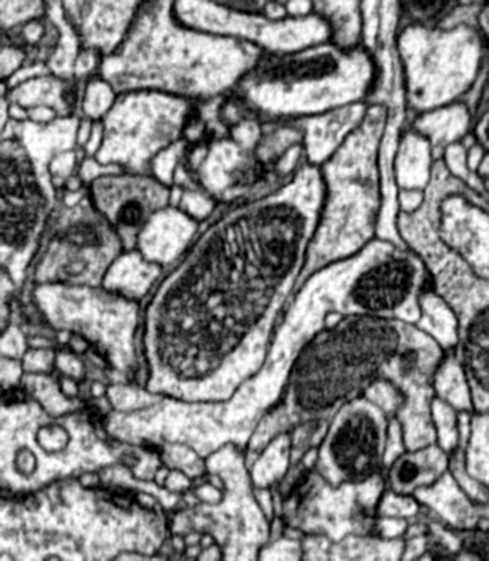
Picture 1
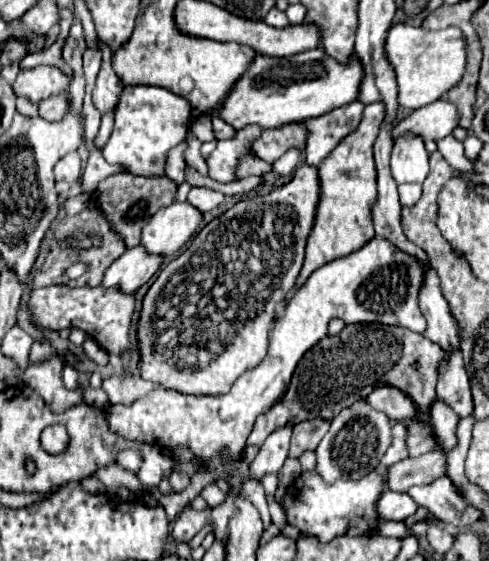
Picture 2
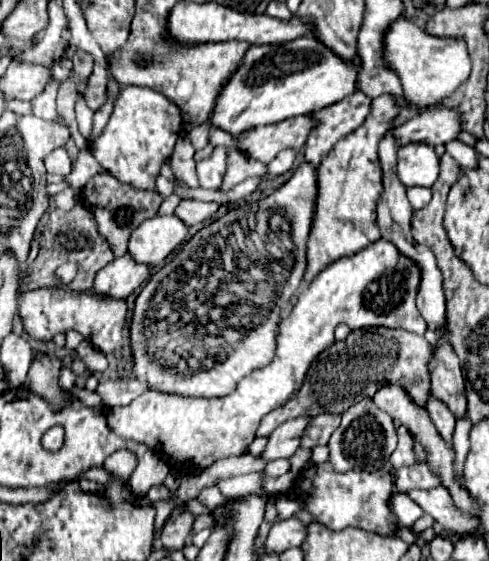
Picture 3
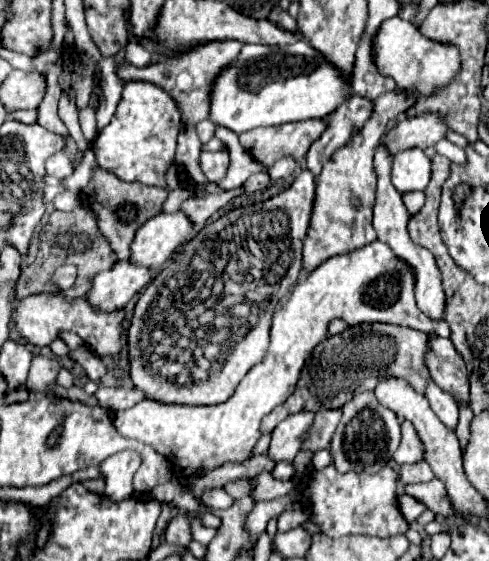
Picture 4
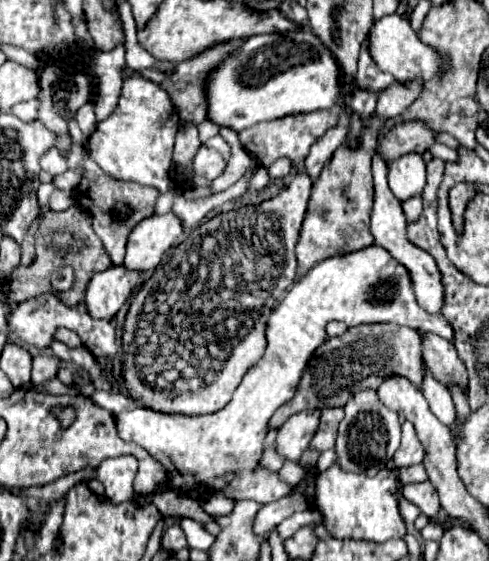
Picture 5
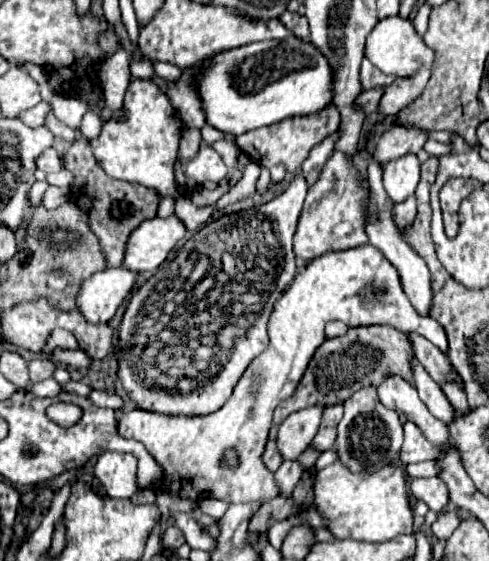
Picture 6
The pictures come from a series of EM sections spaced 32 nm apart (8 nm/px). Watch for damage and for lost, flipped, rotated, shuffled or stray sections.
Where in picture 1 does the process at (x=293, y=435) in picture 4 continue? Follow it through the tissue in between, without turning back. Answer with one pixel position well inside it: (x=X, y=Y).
(x=273, y=464)

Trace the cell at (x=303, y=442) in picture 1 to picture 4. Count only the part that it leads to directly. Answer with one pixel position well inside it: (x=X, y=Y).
(x=324, y=423)

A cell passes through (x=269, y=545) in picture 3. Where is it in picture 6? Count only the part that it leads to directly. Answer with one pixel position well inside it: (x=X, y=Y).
(x=296, y=547)

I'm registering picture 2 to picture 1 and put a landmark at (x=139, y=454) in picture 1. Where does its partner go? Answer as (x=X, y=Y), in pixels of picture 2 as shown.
(x=141, y=452)

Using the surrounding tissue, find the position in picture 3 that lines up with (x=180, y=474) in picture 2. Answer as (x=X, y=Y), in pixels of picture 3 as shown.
(x=171, y=476)

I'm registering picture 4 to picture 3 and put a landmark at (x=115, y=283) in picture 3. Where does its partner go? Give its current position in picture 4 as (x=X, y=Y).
(x=119, y=285)

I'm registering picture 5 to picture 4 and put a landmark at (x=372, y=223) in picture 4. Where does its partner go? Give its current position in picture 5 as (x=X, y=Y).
(x=370, y=226)

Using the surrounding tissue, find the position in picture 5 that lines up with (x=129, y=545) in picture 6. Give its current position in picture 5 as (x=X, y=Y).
(x=129, y=549)

